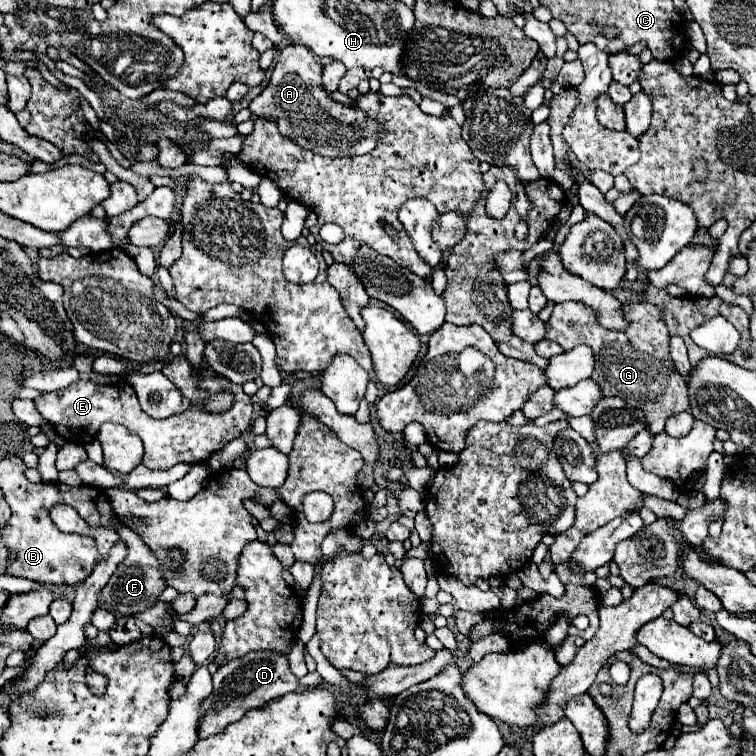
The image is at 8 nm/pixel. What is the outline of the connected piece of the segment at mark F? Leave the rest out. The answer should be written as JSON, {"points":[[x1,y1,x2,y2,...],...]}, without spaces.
{"points":[[117,529,121,541,125,541,127,545,127,557,125,561,117,567,117,571,111,575,109,583,103,587,103,599,107,605,111,605,113,613,117,615,133,615,133,613,141,613,141,611,147,611,151,609,163,589,167,587,165,585,165,579,161,577,161,565,155,557,155,553,151,553,151,549,141,541,141,537,137,537,137,533,133,533,131,529]]}

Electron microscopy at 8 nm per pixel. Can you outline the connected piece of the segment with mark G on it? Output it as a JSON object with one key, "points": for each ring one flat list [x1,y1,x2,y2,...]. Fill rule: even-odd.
{"points":[[575,301,557,303,547,321,547,339,559,343,563,349,573,349,579,343,589,345,595,355,591,379,601,385,605,395,617,395,629,401,629,405,641,407,645,411,647,429,651,433,661,433,667,417,689,411,687,383,669,357,669,333,659,309,649,303,625,303,625,315,631,325,625,331,609,331,595,321,589,307]]}

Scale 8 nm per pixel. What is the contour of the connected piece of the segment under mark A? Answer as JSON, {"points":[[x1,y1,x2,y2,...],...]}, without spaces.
{"points":[[301,45,283,47,271,71,269,85,249,103,251,113,255,117,273,119,283,137,293,139,299,147,323,157,355,157,373,151,381,133,385,133,385,127,367,117,361,109,331,99,321,85,321,73,323,67,315,61,315,55,309,53,309,49]]}

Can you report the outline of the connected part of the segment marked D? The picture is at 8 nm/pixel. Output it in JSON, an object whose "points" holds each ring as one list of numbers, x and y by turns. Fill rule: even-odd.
{"points":[[251,651,245,657,233,659,213,675,213,693,203,701,203,717,199,721,199,739,223,733,229,723,239,721,249,709,263,707,275,697,287,695,303,687,301,679,289,671,286,655,273,651]]}

